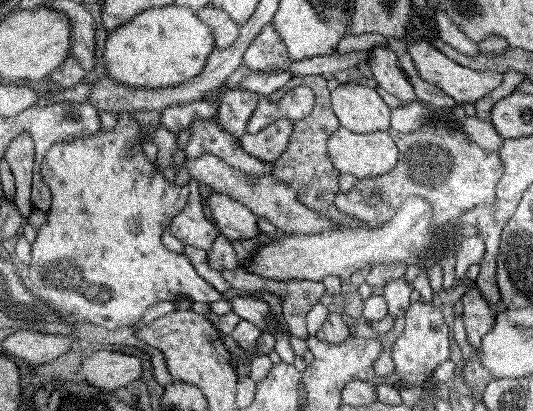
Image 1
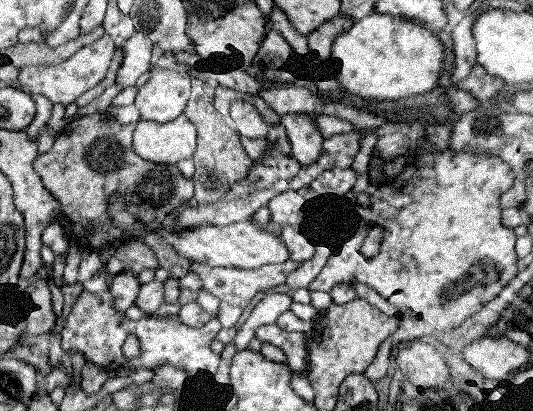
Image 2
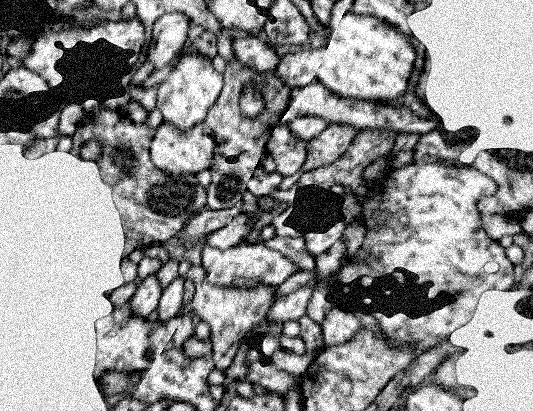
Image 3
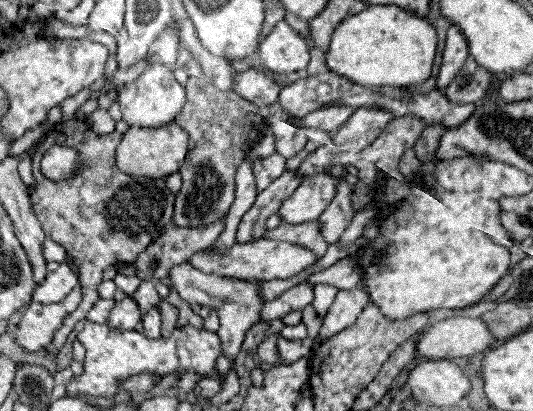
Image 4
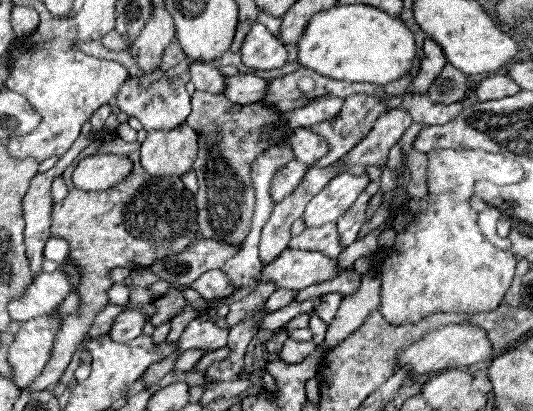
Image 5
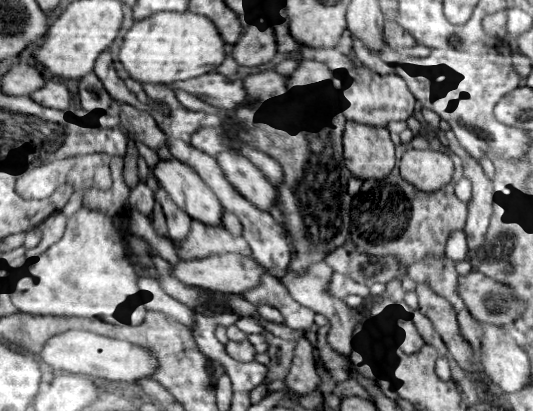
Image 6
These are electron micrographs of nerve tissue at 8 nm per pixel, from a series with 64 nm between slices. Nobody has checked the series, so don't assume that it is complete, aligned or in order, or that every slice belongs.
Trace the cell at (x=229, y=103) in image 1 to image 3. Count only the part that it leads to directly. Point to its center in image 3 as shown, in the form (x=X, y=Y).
(x=290, y=156)

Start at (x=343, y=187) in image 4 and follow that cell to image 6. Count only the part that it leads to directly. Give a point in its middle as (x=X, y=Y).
(x=177, y=224)

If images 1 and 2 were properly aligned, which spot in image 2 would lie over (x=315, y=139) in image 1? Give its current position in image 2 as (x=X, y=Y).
(x=208, y=128)

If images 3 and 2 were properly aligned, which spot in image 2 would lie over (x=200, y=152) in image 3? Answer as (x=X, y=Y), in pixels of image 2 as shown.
(x=181, y=136)

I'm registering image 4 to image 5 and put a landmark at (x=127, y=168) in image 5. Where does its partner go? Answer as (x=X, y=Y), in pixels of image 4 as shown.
(x=101, y=164)

